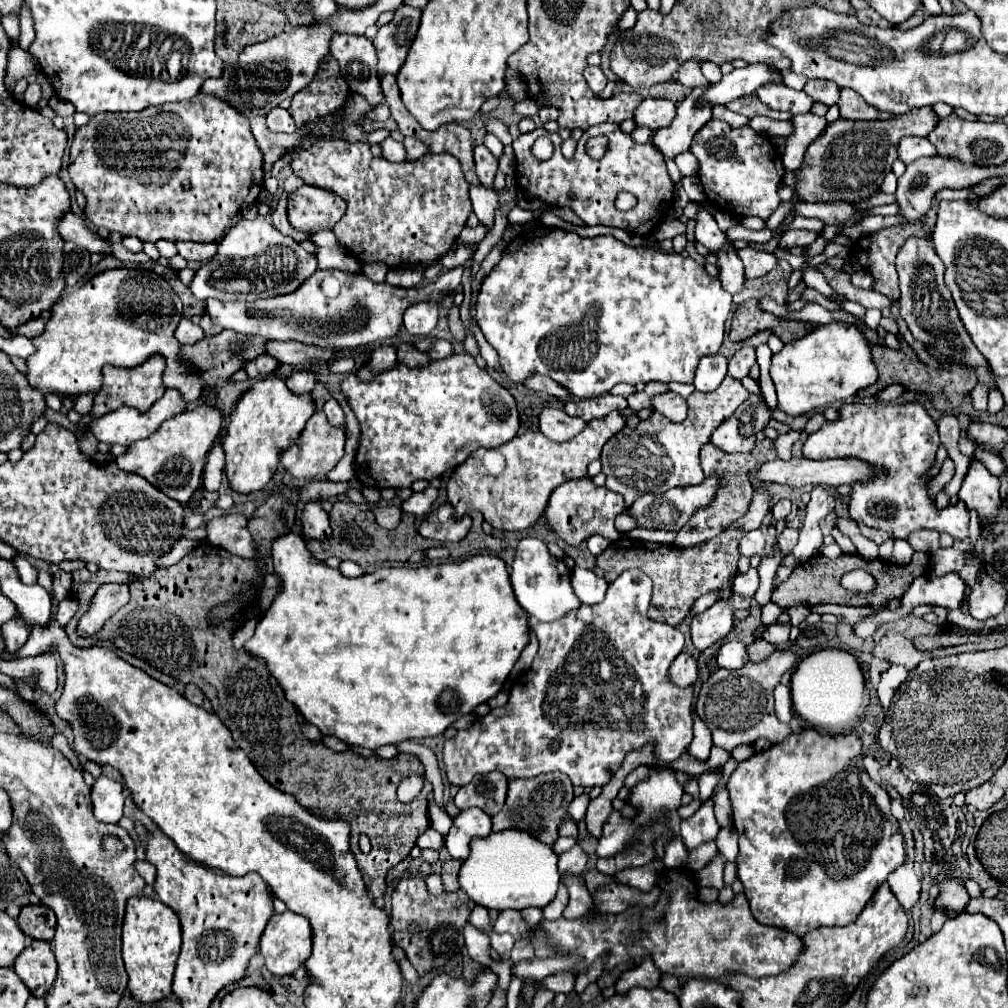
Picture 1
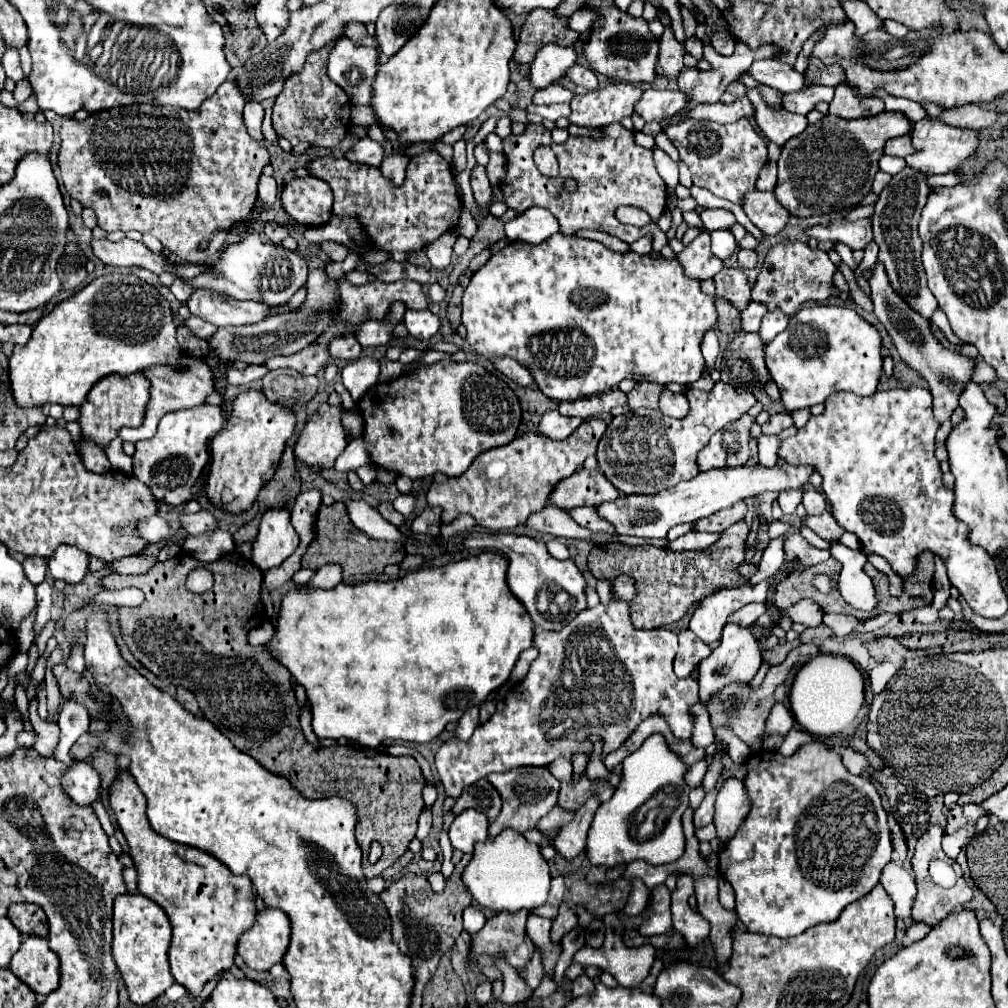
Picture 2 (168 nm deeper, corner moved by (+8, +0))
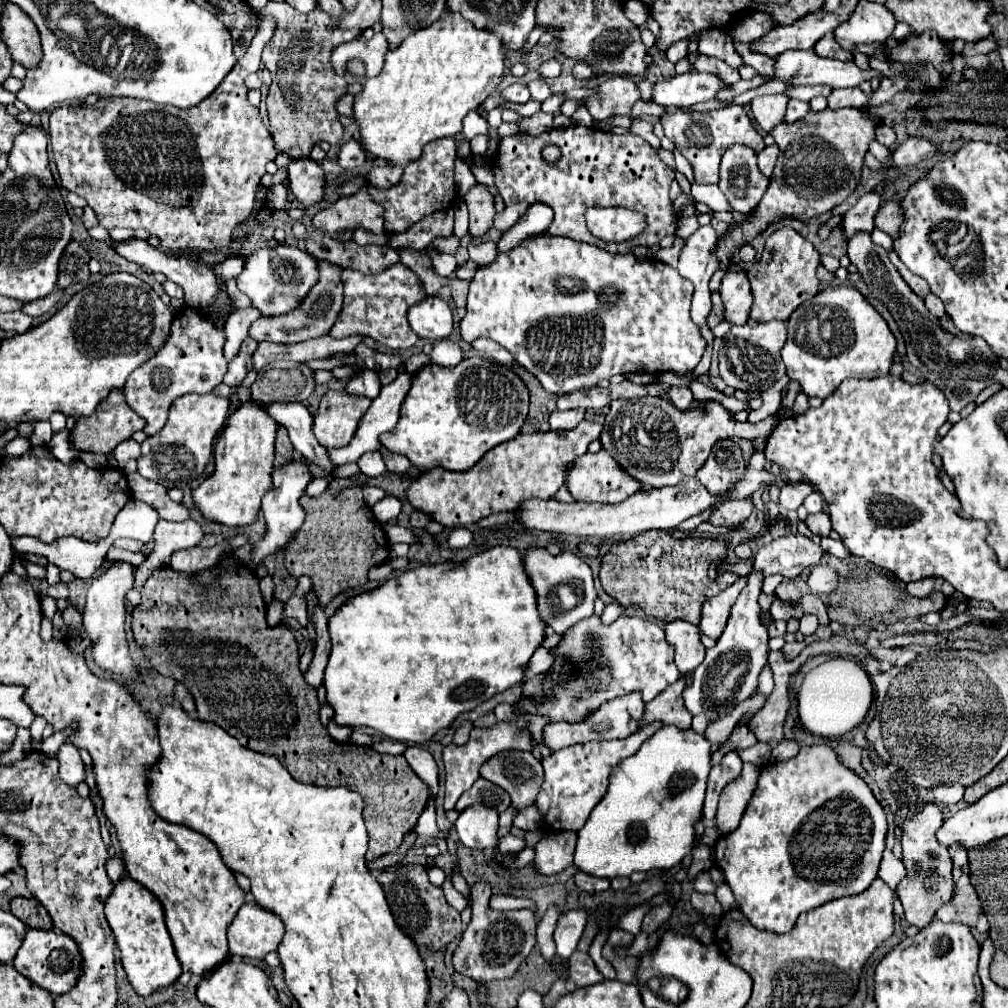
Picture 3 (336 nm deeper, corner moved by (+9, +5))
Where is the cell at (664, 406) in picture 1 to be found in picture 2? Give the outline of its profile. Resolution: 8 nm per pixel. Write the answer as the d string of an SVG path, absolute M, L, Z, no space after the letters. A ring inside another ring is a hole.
M664 390L662 396L660 396L660 410L666 416L672 416L672 418L684 418L688 414L688 398L686 398L686 394L684 392L674 394L670 390Z

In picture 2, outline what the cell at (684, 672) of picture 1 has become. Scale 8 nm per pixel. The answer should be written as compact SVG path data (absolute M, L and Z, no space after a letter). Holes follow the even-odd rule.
M680 630L678 632L680 650L674 660L674 672L678 678L688 678L692 670L710 654L710 648L692 634L692 630Z

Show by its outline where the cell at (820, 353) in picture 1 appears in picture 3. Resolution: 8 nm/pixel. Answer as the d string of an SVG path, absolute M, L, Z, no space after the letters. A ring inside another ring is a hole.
M829 287L793 311L787 321L787 343L781 349L781 357L787 377L797 381L807 397L825 399L847 377L875 379L887 375L893 363L895 345L895 337L885 319L863 299L855 287Z

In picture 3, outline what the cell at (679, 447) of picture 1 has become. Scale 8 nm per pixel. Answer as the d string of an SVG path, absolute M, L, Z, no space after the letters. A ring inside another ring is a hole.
M635 397L617 399L611 403L611 411L605 417L601 431L601 445L619 463L619 467L639 481L643 487L667 487L695 477L695 471L709 457L711 447L721 437L743 439L767 439L777 425L777 418L769 416L755 423L739 423L729 409L719 401L705 401L703 407L689 411L677 411L669 401L659 397Z

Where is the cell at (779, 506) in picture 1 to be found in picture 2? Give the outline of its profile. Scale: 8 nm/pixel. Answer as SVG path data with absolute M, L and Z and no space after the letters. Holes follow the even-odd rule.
M794 488L794 490L784 490L784 492L780 492L778 502L780 502L782 512L784 512L784 514L794 514L796 508L798 508L798 504L802 502L802 494L804 494L802 488Z

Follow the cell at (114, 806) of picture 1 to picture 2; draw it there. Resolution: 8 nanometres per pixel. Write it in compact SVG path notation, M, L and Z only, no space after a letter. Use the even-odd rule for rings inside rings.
M74 760L60 784L68 798L80 806L90 806L100 800L100 774L88 762Z

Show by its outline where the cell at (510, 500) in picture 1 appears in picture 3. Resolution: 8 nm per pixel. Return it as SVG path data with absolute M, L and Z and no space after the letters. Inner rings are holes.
M581 421L571 431L547 433L519 433L515 439L497 445L473 469L457 473L433 467L425 471L407 489L407 499L415 509L431 513L433 519L445 527L461 527L481 521L497 511L513 511L531 497L551 499L565 483L567 465L579 455L587 453L587 445L595 441L603 426L593 421Z

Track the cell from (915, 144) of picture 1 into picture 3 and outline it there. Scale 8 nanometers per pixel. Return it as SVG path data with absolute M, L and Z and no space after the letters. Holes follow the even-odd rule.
M881 125L881 127L875 131L875 135L877 135L877 141L879 141L881 145L885 145L885 147L893 147L895 141L897 141L897 135L895 135L895 131L893 131L889 125Z

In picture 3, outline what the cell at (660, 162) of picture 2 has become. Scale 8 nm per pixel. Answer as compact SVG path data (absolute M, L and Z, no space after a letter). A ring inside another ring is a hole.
M633 119L630 131L641 136L655 149L660 148L660 139L654 134L651 123L640 119Z

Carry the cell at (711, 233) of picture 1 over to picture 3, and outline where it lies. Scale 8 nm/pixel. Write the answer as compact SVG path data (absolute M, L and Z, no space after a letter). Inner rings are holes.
M711 225L699 227L683 245L679 255L679 273L695 285L693 303L691 303L691 319L697 327L707 325L707 315L711 311L711 291L709 279L715 271L719 271L717 257L717 233Z

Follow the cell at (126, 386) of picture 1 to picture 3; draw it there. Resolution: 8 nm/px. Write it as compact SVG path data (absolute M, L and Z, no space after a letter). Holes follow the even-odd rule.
M111 389L109 397L103 399L95 413L89 415L89 417L79 417L73 431L71 431L71 441L73 441L73 447L77 451L91 451L91 453L113 453L113 449L129 439L135 431L141 431L145 427L145 421L143 417L139 417L125 401L125 395L123 395L123 389Z

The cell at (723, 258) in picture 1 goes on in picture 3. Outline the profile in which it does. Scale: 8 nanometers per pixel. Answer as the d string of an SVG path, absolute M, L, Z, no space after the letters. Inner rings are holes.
M727 269L719 293L725 303L725 319L733 325L743 325L749 319L749 309L753 303L751 285L745 271Z

